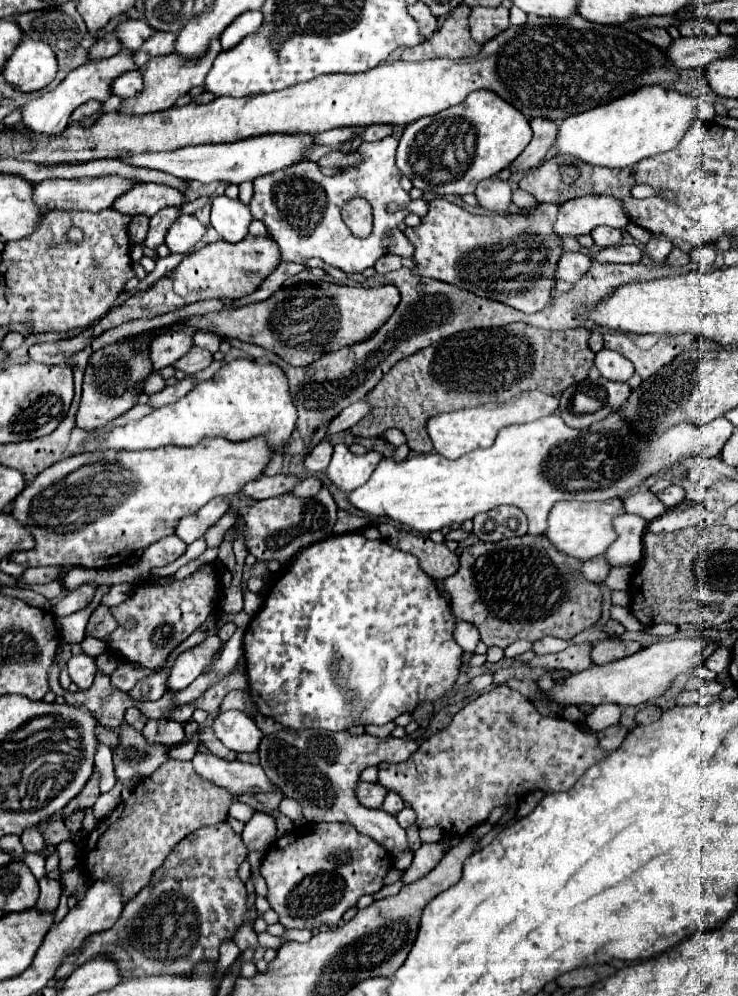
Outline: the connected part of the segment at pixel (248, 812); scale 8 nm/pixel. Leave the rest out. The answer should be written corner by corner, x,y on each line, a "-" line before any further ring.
233,801
233,803
231,803
231,809
229,809
229,815
235,817
235,819
239,819
239,821
249,821
253,813
255,813
255,811
253,811
249,805
241,803
241,801

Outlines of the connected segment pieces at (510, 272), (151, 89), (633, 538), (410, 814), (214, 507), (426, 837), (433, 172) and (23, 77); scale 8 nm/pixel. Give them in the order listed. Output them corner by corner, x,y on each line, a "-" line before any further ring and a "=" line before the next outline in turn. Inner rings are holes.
447,199
429,201
429,211
421,217
417,227
407,227
405,235
415,247
415,275
433,277
437,281
451,283
465,291
471,291
479,297
505,303
523,313
537,313
549,305
551,291
555,287
553,271
557,267
557,259
563,253
563,239
553,235
553,223
557,219
559,205
555,203
539,203
535,209
521,209
517,215
473,215
461,209
459,205
=
217,39
217,43
213,43
213,47
209,47
209,55
205,55
205,59
197,59
197,63
181,63
181,59
177,59
177,55
173,55
173,53
151,59
147,63
147,69
143,71
143,81
145,81
143,93
139,93
133,99
123,99
119,113
147,115
147,113
157,113
157,111
173,107
181,95
185,95
193,87
199,87
201,83
205,83
205,75
209,73
209,67
213,65
213,59
219,53
221,53
221,41
=
623,513
615,517
613,525
617,531
617,539
605,553
607,561
613,567
639,563
639,559
643,557
643,535
647,531
647,521
639,515
=
405,807
405,809
397,815
397,821
399,821
399,825
401,825
403,829
409,829
409,827
411,827
411,825
415,825
415,821
417,821
415,811
413,811
411,807
=
215,497
205,507
201,507
195,515
183,517
181,523
177,525
177,537
187,545
197,541
211,525
215,525
227,513
229,503
231,497
=
425,827
425,829
421,829
419,837
423,843
435,843
443,837
443,831
439,827
=
473,91
461,105
455,105
451,109
441,111
439,115
417,119
417,123
409,123
403,129
403,135
397,145
397,167
403,175
407,175
413,181
413,187
421,189
423,193
433,193
433,195
465,195
473,193
475,185
483,179
489,179
497,175
501,169
509,167
519,153
527,147
531,141
531,127
529,119
521,115
513,105
505,103
497,93
493,91
=
23,37
9,57
3,75
19,91
39,91
57,75
57,59
47,43

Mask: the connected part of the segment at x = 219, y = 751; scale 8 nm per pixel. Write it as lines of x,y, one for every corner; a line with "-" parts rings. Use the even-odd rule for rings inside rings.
209,727
199,729
197,735
199,735
199,741
201,741
213,755
217,755
217,757
221,757
221,759
225,759
225,761
233,761
233,759
237,759
237,753
229,751
229,749
215,737
215,733
213,733

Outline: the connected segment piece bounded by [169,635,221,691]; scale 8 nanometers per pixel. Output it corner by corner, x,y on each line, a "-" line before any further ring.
211,635
201,645
195,645
193,649
181,653
169,675
169,689
179,691
193,683
201,673
209,669
209,663
213,663
217,651
221,651
221,639
217,635

